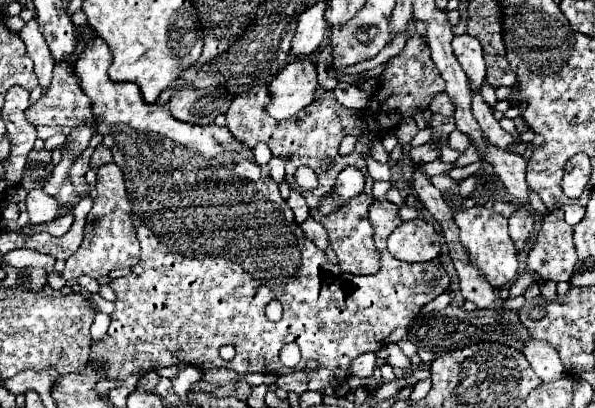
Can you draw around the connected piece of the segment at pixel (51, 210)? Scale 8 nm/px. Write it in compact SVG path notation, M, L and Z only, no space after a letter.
M33 189L27 195L27 213L29 213L29 223L49 223L57 217L57 201L49 195L45 195L41 189Z

